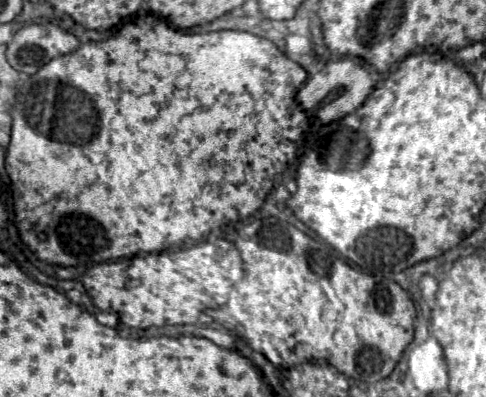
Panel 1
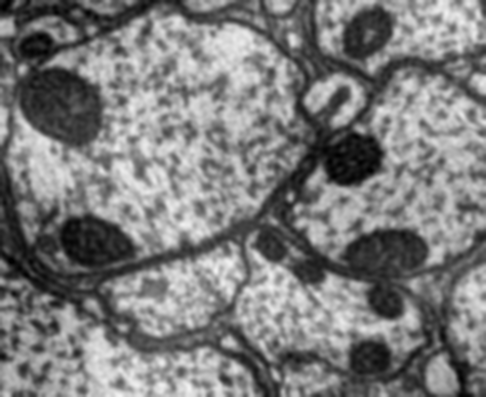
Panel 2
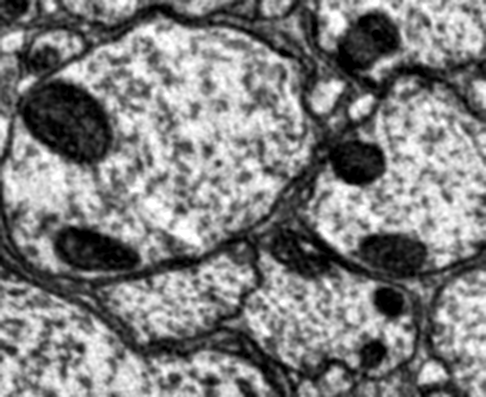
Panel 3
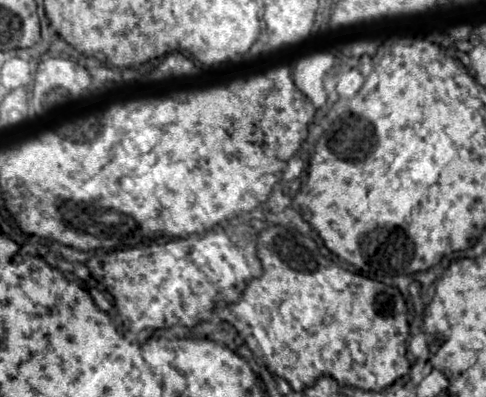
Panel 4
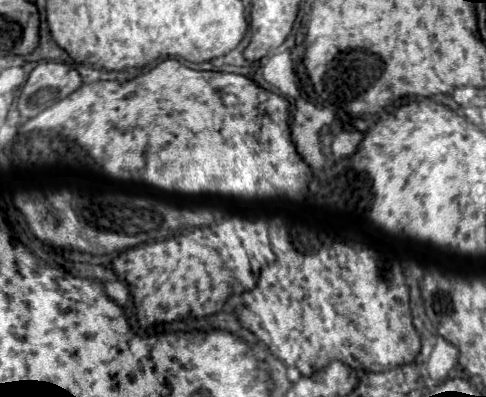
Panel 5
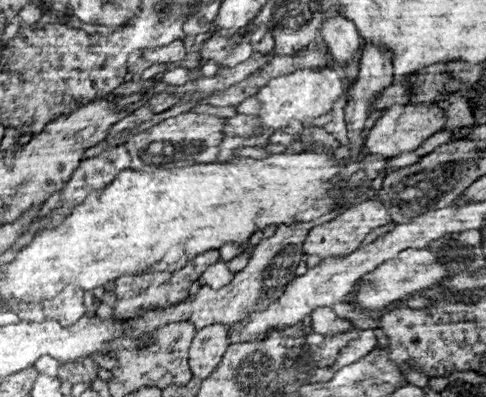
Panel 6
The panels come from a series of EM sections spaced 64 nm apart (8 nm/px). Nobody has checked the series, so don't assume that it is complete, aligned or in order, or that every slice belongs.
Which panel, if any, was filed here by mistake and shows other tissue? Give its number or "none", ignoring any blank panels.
6

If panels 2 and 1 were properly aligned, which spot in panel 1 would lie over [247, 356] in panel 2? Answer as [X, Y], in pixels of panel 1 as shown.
[251, 358]

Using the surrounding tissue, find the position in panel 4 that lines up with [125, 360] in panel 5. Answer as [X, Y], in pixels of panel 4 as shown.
[118, 368]

